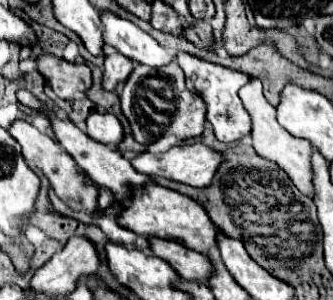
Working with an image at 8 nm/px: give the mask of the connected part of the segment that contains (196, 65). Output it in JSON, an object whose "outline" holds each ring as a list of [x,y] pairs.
{"outline":[[[178,52],[176,62],[186,74],[186,88],[190,92],[196,92],[200,98],[204,98],[206,120],[212,124],[214,136],[220,142],[236,142],[236,140],[242,140],[244,136],[248,136],[250,134],[250,114],[242,106],[242,100],[238,98],[238,90],[246,82],[250,82],[250,76],[236,72],[236,70],[230,70],[230,68],[224,68],[224,66],[218,66],[218,64],[204,62],[204,60],[190,56],[186,52]]]}

